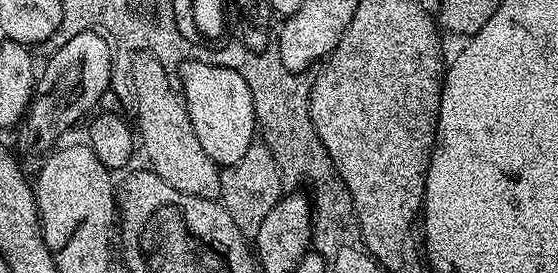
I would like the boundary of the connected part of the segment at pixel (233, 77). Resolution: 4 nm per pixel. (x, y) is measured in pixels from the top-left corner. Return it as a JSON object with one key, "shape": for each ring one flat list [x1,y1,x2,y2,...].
{"shape":[[190,60,180,66,178,87,190,113,194,133,198,133,198,141,202,141,202,149,206,149,221,168,241,161,258,135,254,97,242,73,220,63,203,64,202,61]]}

